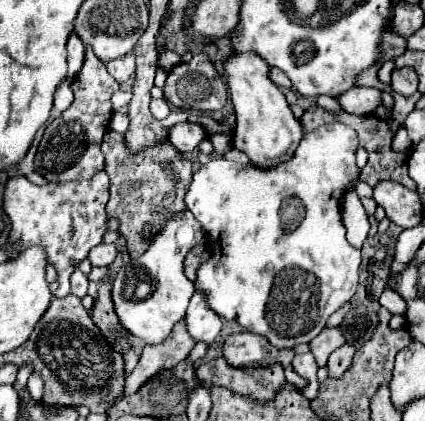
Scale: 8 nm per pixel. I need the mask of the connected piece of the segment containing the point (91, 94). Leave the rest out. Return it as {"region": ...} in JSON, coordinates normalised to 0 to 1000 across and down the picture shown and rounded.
{"region":[[[202,114],[202,147],[184,171],[184,185],[169,195],[174,242],[151,261],[118,299],[104,309],[104,323],[89,347],[80,380],[85,409],[94,409],[113,432],[118,428],[202,428],[226,409],[245,404],[245,366],[235,356],[240,323],[254,309],[264,280],[264,223],[278,214],[278,195],[249,171],[249,157]]]}

